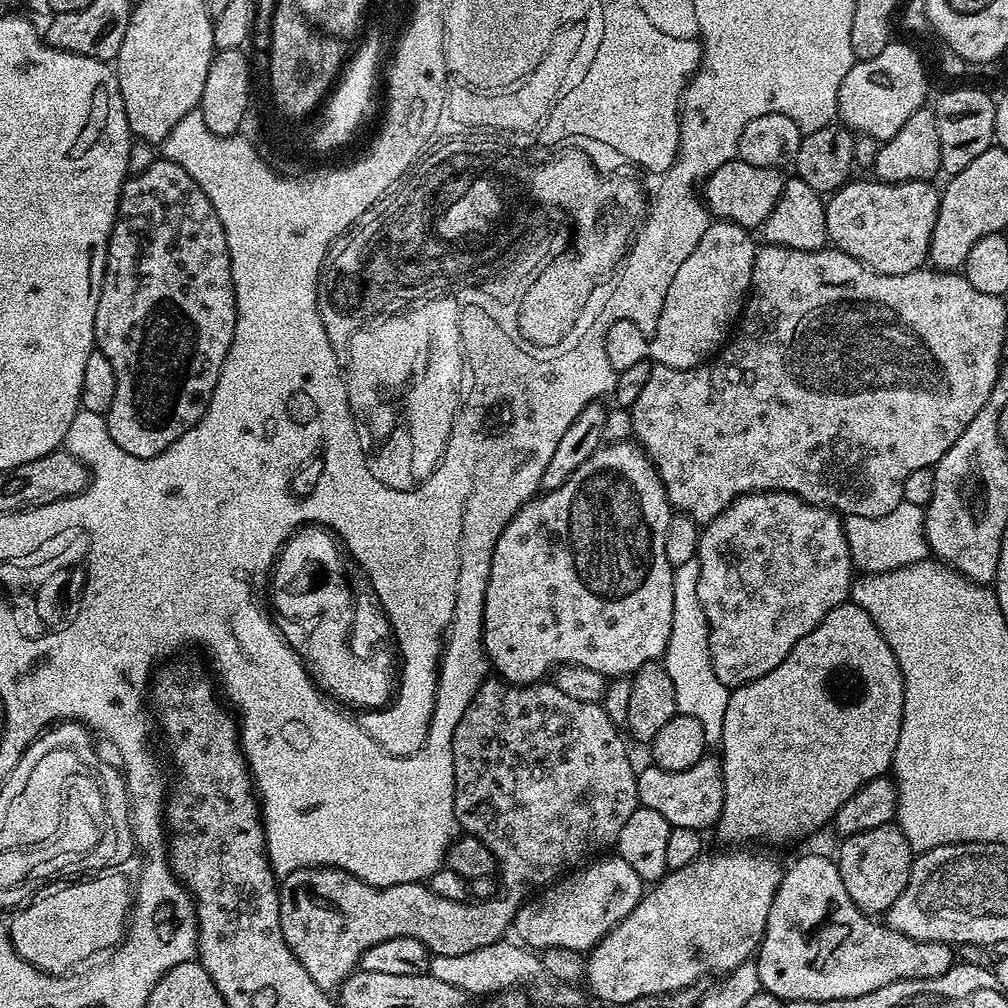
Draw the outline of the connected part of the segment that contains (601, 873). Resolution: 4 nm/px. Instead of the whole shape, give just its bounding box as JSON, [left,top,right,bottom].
[514,855,646,953]

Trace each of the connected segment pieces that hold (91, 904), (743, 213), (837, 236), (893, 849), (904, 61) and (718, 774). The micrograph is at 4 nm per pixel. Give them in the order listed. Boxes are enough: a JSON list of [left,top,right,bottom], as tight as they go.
[[7,874,133,976],[703,159,786,230],[824,178,940,274],[835,823,914,914],[836,42,928,142],[636,754,724,830]]

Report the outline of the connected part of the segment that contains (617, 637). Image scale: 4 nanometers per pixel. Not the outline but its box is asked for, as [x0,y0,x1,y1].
[484,442,674,686]

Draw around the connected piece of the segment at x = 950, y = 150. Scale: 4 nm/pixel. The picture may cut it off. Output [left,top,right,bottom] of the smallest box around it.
[934,86,996,177]

